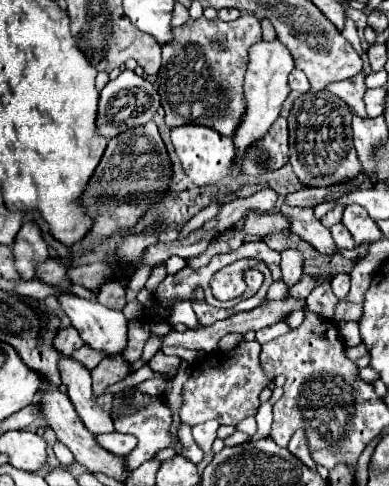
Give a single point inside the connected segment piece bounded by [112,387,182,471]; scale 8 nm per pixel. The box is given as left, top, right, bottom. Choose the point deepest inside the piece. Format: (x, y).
(150, 423)

